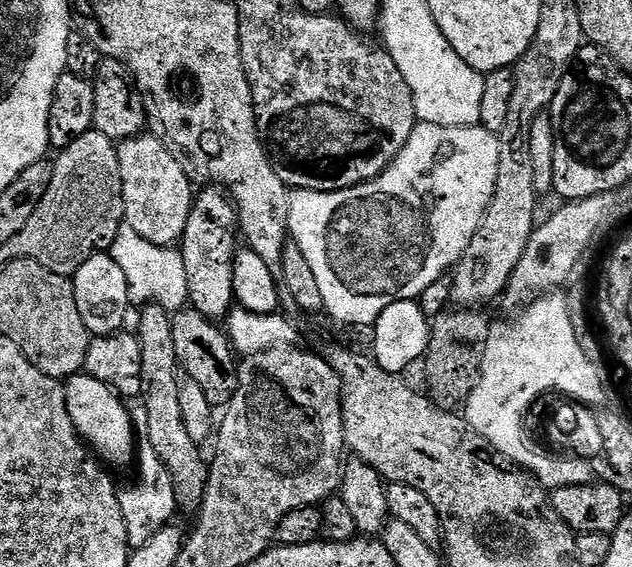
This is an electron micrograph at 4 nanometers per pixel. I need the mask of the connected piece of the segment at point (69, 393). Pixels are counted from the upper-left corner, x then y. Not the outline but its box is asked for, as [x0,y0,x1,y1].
[64,373,136,468]

